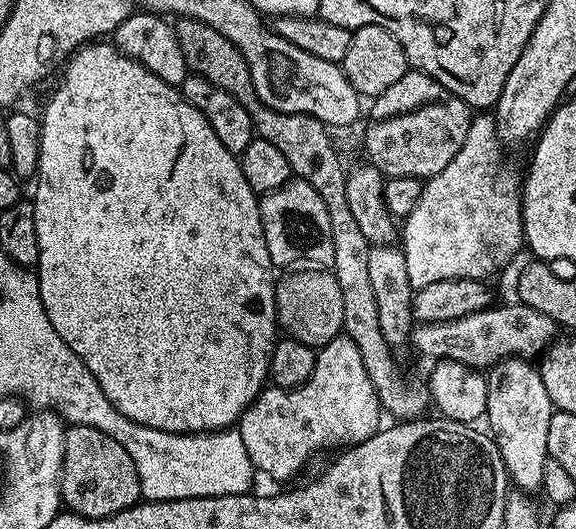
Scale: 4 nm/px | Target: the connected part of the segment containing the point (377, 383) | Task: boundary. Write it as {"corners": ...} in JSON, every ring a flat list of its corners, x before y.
{"corners":[[179,17,173,23,173,28,180,40,187,67,204,80,216,84,216,88,224,88,224,92,231,94,234,101,248,112,253,133,268,140,268,144,274,145,288,159,291,175,303,178,305,182,312,184,312,188,316,188,316,192,320,192,320,200,324,200,324,208,328,208,328,220,332,220,332,273,340,284,340,296,344,296,343,333,360,349,364,368,367,369,368,378,376,388,378,402,383,409,399,421,413,421,415,418,423,417,427,413,426,408,431,405,429,383,423,377,400,377,395,353,380,332,380,323,376,316,376,299,368,277,368,252,371,243,364,236,364,232,360,232,352,216,348,196,344,193,346,170,338,159,338,150,330,139,331,131,326,123,308,114,276,112,263,104,256,96,250,66,244,60,240,48,236,48,236,44,228,40,228,36,220,36,216,28,208,28,208,24,195,18,183,17]]}

